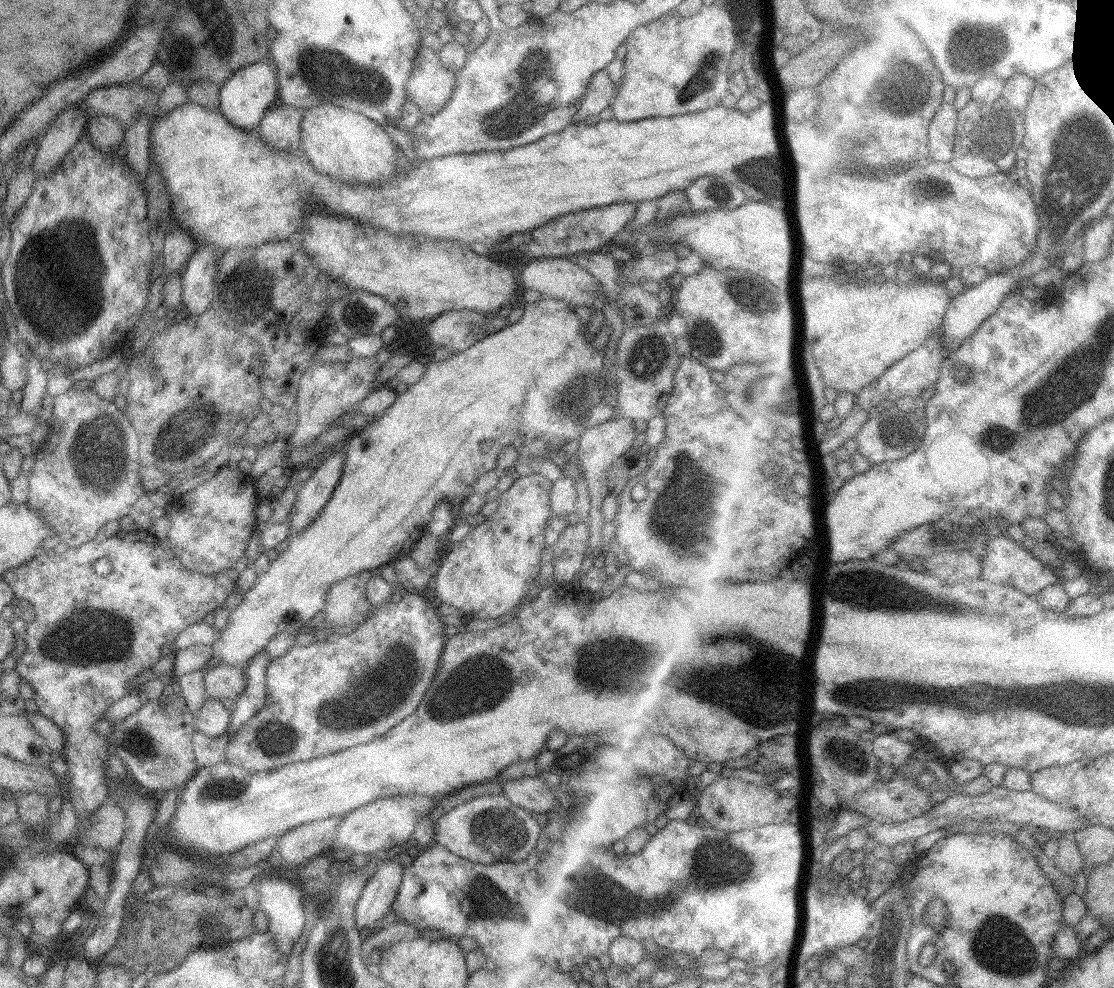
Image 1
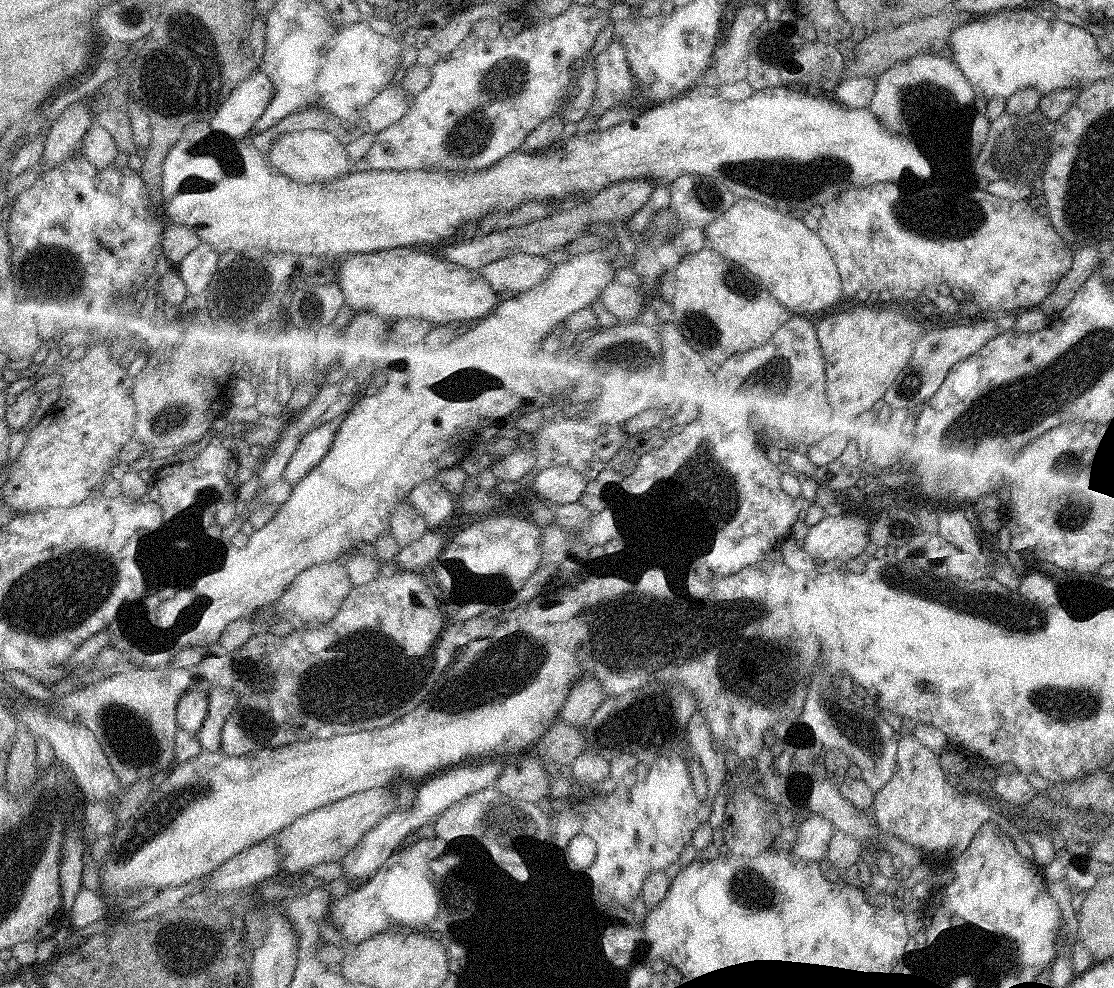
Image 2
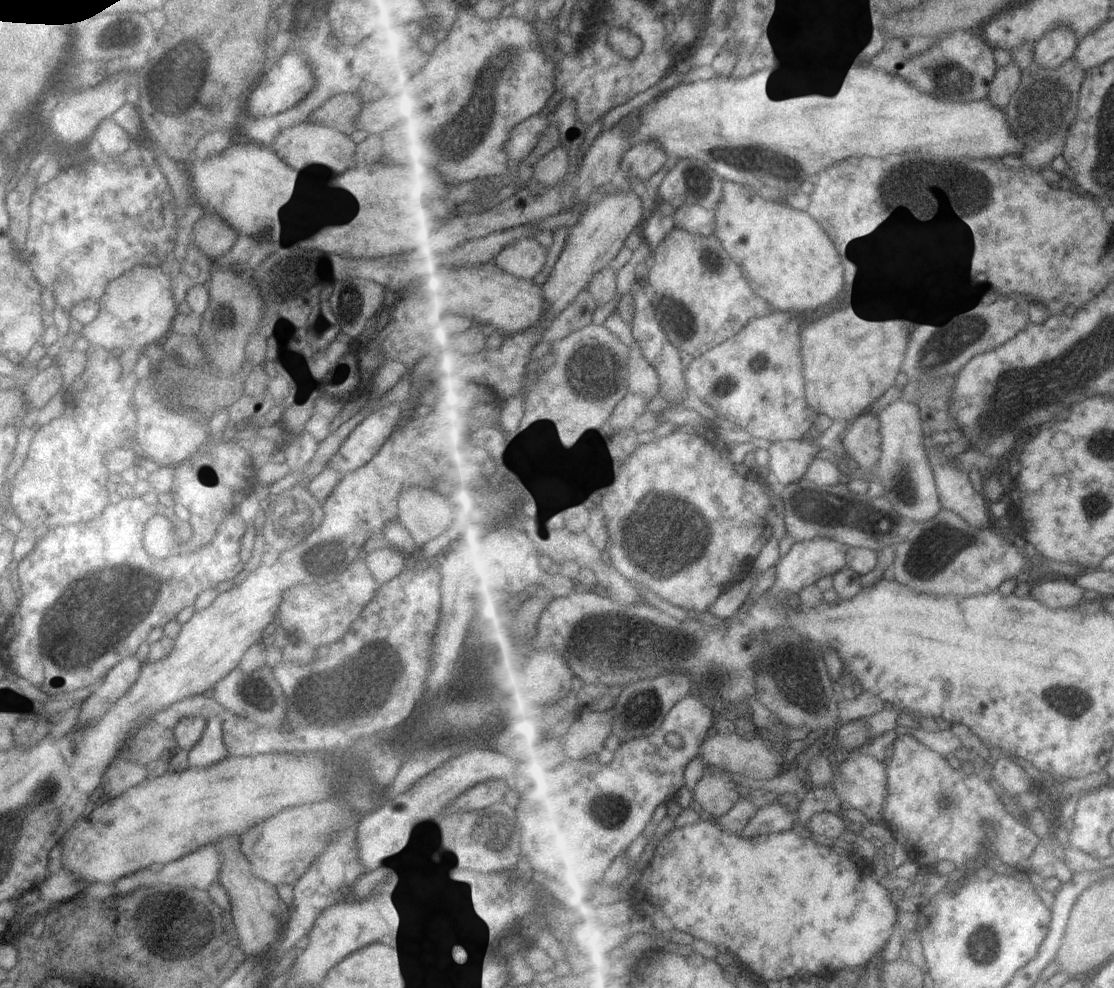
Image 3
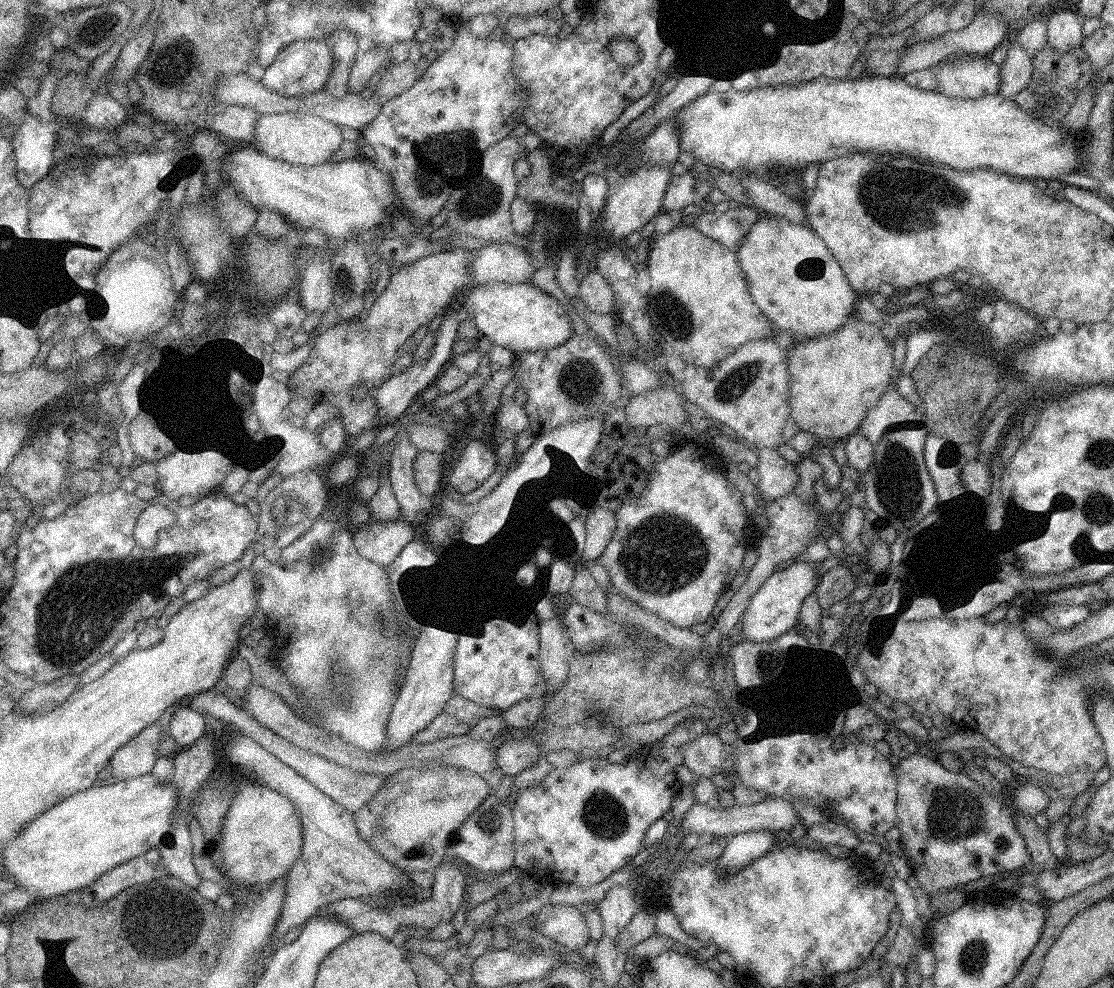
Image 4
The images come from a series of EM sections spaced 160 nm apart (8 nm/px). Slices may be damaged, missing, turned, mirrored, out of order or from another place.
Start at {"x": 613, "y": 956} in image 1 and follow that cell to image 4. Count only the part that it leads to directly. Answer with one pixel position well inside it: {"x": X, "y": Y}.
{"x": 565, "y": 924}

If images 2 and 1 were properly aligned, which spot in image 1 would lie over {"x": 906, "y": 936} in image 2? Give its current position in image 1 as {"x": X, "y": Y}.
{"x": 872, "y": 917}

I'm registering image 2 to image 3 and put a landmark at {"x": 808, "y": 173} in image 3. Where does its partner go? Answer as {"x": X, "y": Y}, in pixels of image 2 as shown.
{"x": 808, "y": 191}

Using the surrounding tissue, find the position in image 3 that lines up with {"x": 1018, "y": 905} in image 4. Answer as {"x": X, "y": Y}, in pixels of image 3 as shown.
{"x": 1016, "y": 897}

